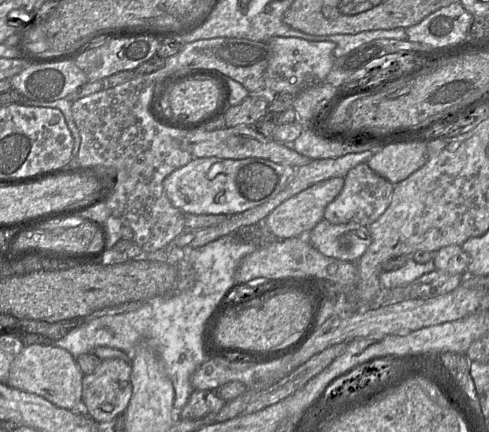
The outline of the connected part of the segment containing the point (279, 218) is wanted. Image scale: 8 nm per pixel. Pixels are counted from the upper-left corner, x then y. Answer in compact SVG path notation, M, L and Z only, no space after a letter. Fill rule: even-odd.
M334 177L318 182L295 196L290 197L276 207L263 221L265 229L279 239L305 237L321 220L324 211L341 192L344 185L343 177Z

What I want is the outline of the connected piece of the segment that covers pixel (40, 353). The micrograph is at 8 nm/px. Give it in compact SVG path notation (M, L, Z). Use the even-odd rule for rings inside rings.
M25 345L11 364L7 385L23 392L36 394L66 410L81 405L84 374L67 350L50 345Z

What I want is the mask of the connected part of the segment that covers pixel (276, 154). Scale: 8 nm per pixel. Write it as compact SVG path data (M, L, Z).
M238 125L223 129L208 131L203 129L186 132L182 139L181 148L194 158L217 157L222 159L262 158L277 164L298 168L309 164L312 160L297 153L290 145L266 138L254 126Z

